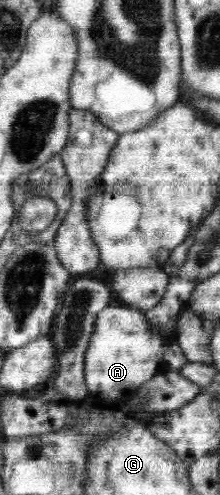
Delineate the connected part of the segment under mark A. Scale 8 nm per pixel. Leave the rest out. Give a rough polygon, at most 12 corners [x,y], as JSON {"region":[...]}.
{"region":[[144,311],[96,319],[85,384],[126,398],[164,368],[164,339]]}

